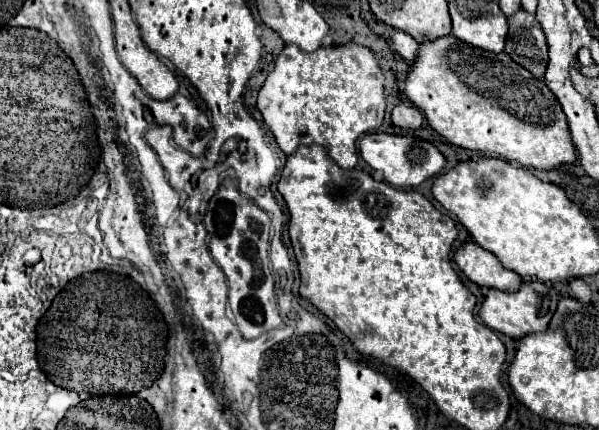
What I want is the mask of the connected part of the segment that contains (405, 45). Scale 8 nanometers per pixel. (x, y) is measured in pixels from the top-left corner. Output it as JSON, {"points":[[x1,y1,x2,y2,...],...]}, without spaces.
{"points":[[393,29,391,39,393,39,393,49,395,49,405,61,413,63,415,57,417,57,417,53,419,53,419,43,417,43,415,39,411,39,411,35,407,35,407,33,399,31,399,29]]}

